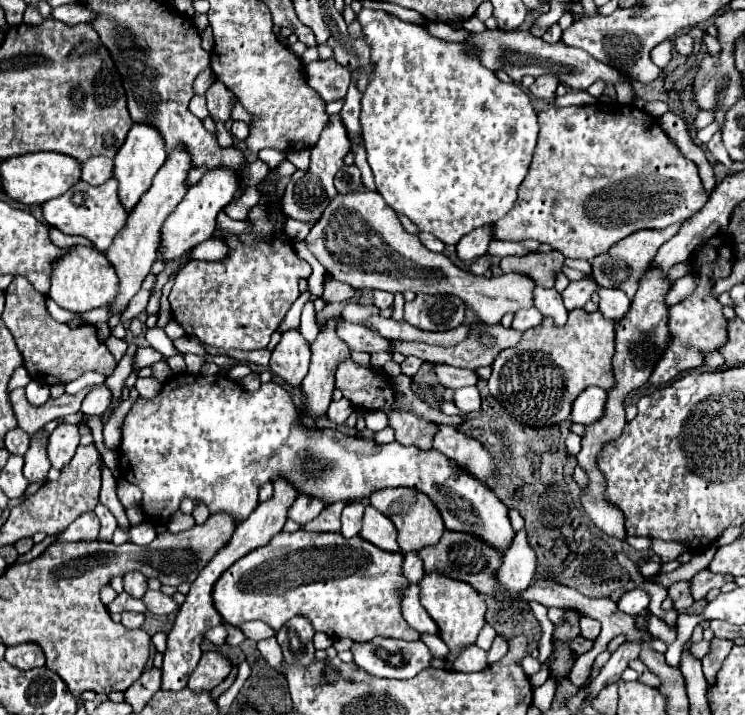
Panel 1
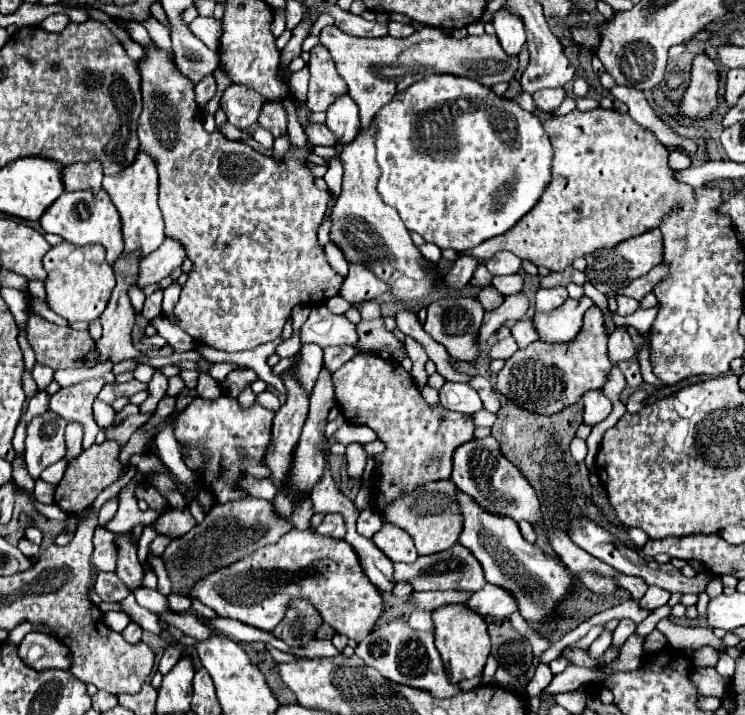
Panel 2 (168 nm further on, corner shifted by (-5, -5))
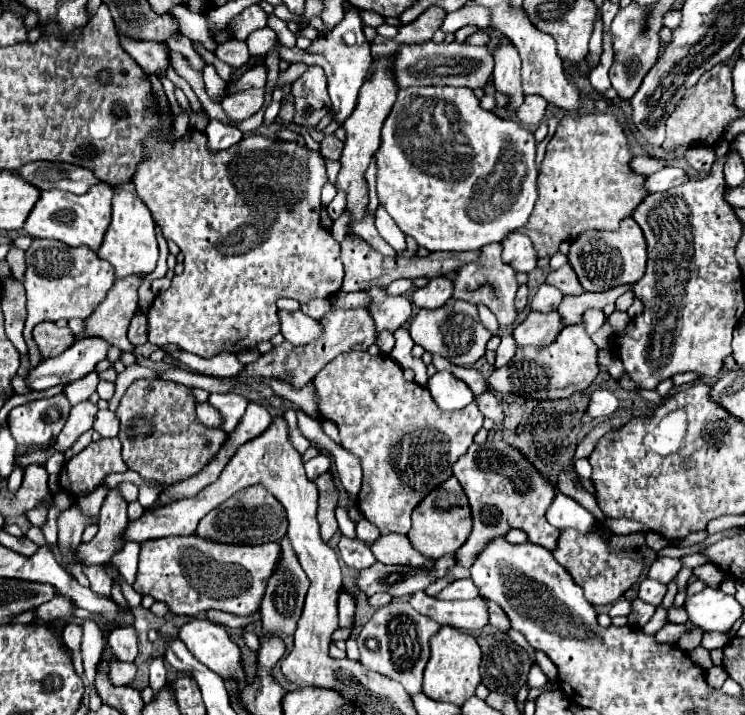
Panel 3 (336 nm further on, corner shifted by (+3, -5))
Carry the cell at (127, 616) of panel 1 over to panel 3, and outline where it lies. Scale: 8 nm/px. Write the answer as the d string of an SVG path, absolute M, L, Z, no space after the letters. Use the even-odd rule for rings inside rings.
M119 626L111 630L111 634L107 636L107 644L123 662L133 662L137 656L137 634L133 626Z

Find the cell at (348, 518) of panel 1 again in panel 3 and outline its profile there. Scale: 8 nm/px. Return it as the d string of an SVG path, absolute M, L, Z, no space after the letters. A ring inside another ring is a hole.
M363 518L363 520L357 522L357 538L363 540L363 542L367 542L367 544L373 544L379 538L379 530L369 520Z

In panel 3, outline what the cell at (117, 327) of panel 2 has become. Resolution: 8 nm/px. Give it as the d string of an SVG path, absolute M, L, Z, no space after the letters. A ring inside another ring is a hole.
M79 338L79 342L75 342L63 354L41 360L39 366L31 370L27 386L31 390L47 390L57 384L85 378L89 372L95 370L97 362L107 358L109 348L111 346L107 346L103 338Z

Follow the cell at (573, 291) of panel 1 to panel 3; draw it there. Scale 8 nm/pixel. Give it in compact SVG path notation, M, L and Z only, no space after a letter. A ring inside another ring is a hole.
M553 310L551 314L539 314L539 312L529 312L527 318L513 330L513 338L517 346L549 346L555 342L559 332L563 330L563 322Z

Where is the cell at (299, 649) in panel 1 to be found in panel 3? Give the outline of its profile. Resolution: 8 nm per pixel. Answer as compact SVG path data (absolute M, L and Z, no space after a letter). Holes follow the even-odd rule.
M287 538L281 540L281 548L283 548L283 556L277 564L277 570L269 578L267 592L261 602L261 624L263 624L261 636L293 636L297 622L301 618L303 600L305 600L305 594L309 588L309 578L303 572L303 568L299 566L299 560L297 560Z

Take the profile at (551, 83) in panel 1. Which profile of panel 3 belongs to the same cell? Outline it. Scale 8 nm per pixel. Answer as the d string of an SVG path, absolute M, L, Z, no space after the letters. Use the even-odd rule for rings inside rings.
M525 96L523 100L523 106L517 110L517 116L523 124L527 126L535 126L543 120L545 116L545 110L547 110L547 100L545 98L539 98L539 96Z

